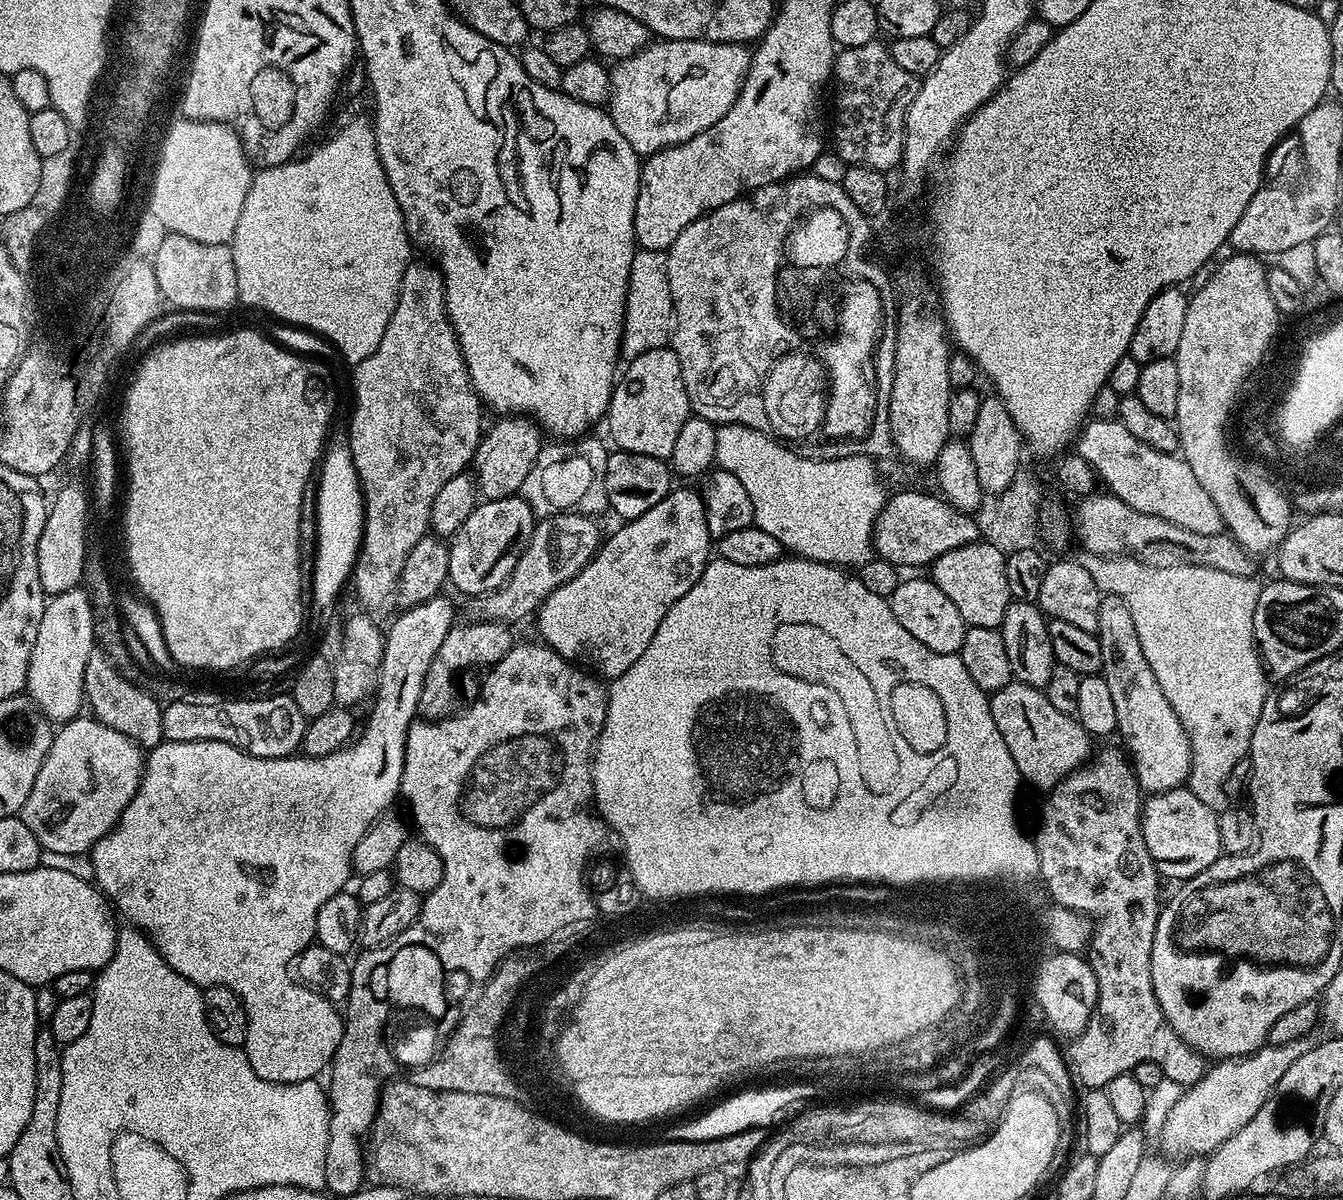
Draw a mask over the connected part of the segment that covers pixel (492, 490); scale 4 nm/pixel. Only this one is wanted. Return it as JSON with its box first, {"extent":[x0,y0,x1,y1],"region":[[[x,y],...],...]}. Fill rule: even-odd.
{"extent":[470,414,542,500],"region":[[[504,414],[497,420],[500,421],[489,432],[487,429],[481,435],[480,444],[476,447],[476,457],[470,465],[479,495],[484,500],[517,495],[523,489],[526,474],[530,474],[542,447],[542,429],[531,415]]]}

